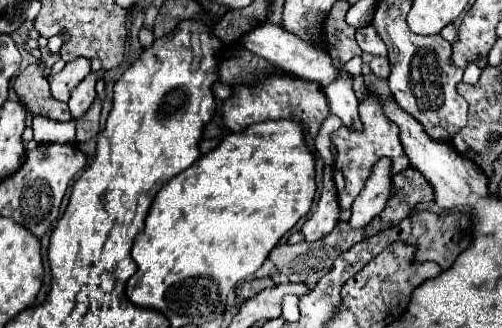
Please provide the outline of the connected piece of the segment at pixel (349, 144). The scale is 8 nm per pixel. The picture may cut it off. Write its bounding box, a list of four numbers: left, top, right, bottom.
[333,93,409,209]

